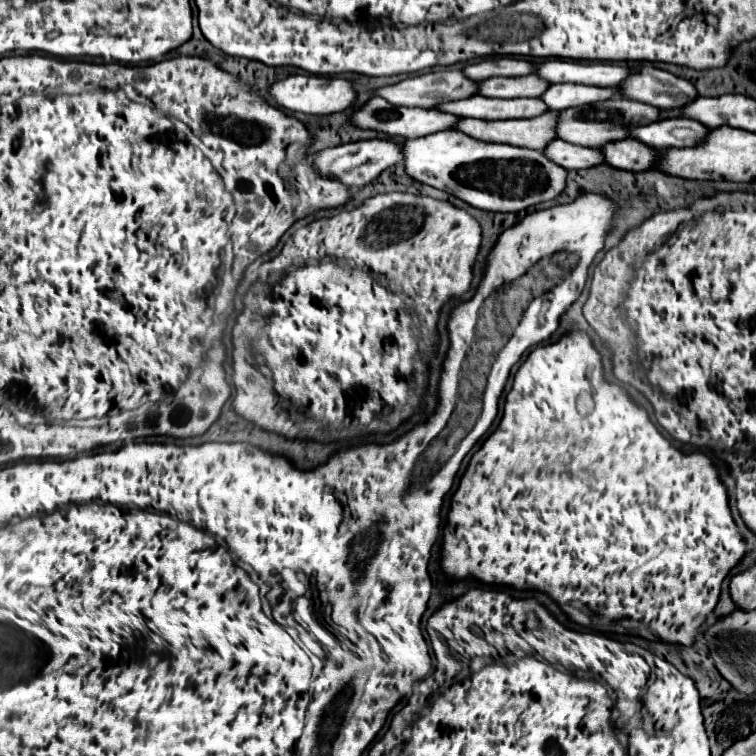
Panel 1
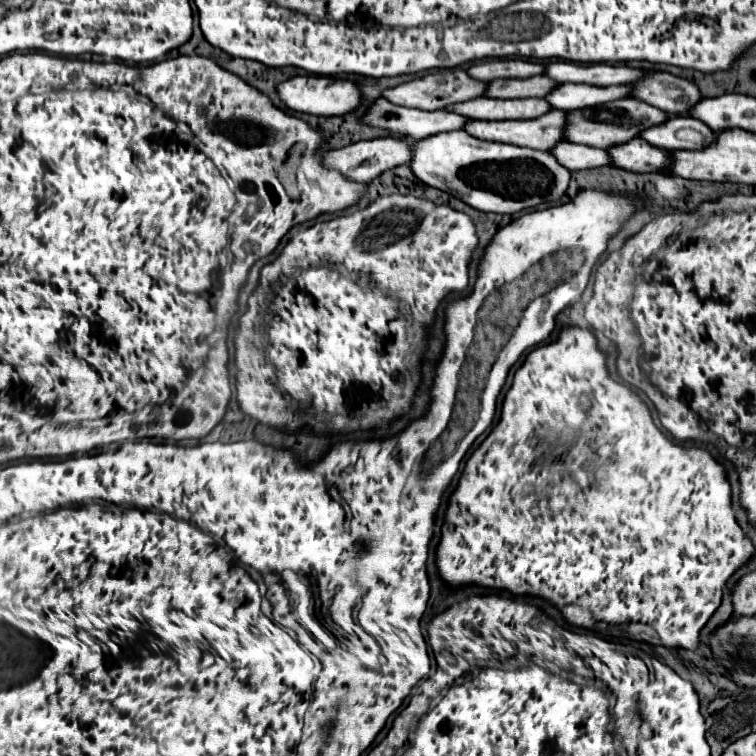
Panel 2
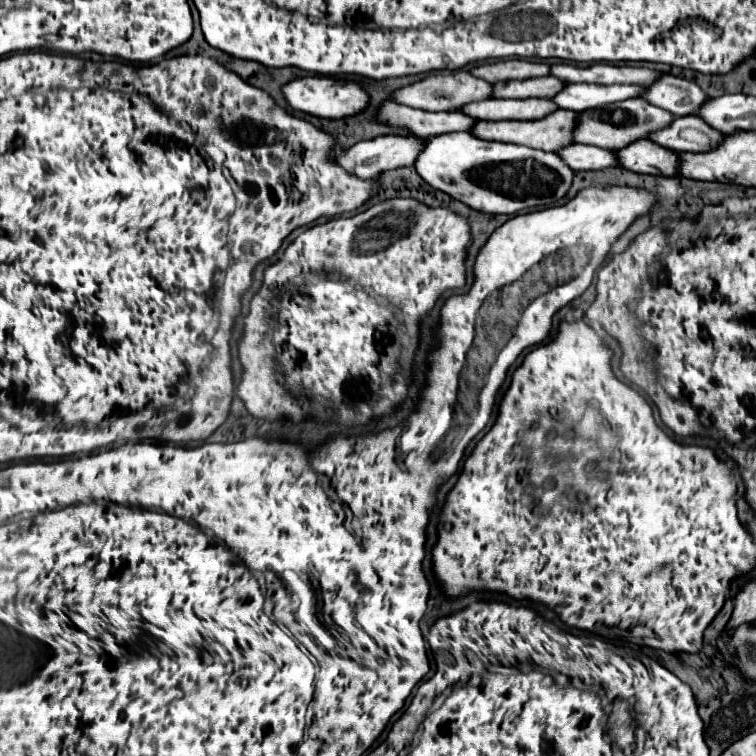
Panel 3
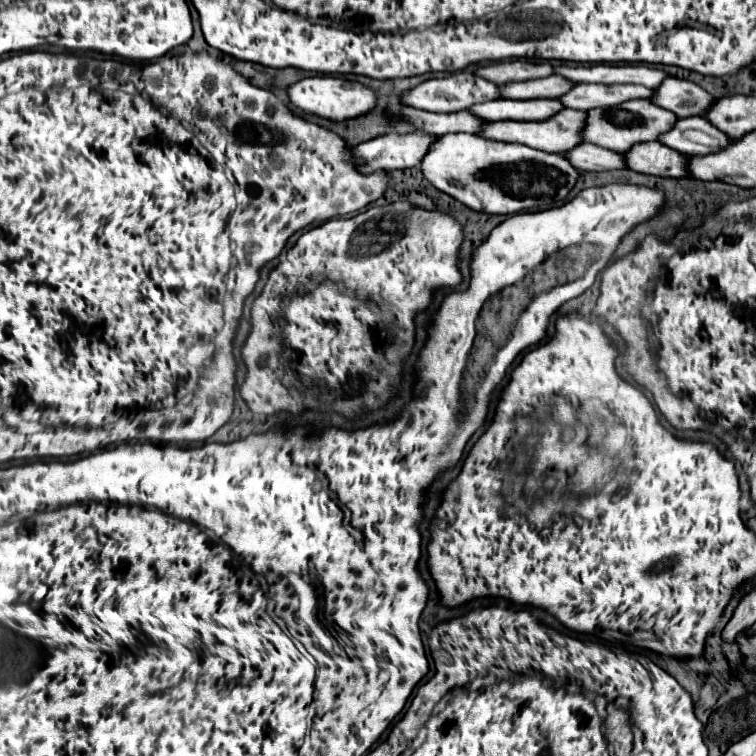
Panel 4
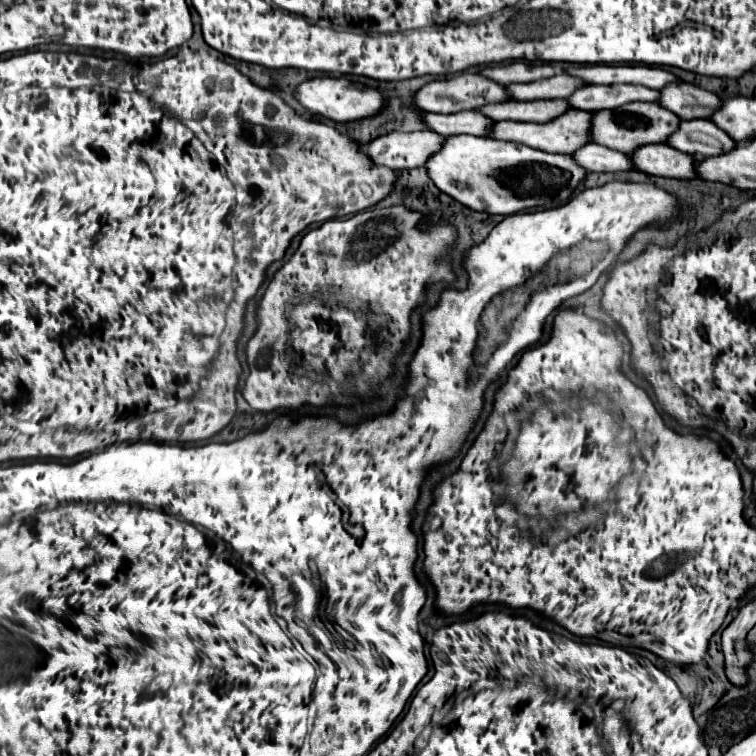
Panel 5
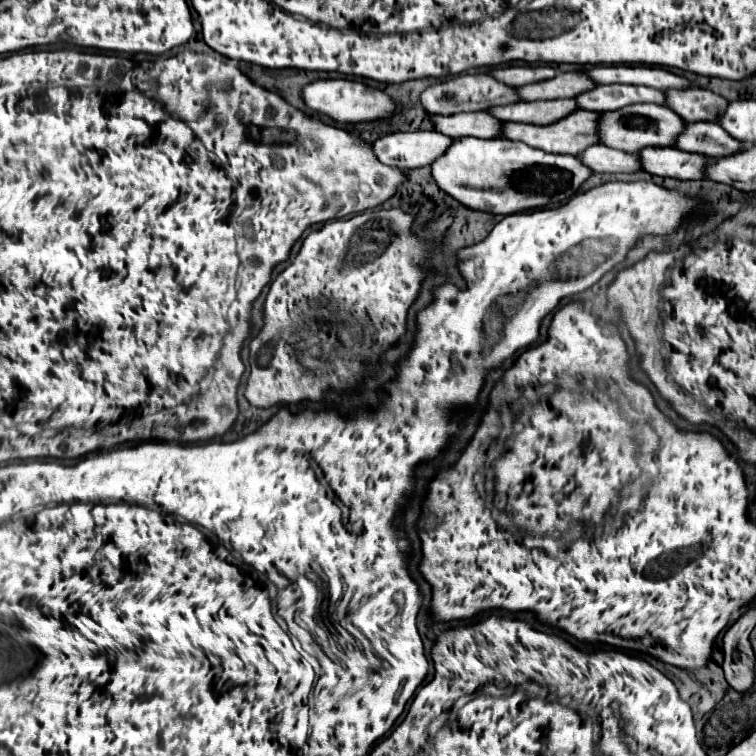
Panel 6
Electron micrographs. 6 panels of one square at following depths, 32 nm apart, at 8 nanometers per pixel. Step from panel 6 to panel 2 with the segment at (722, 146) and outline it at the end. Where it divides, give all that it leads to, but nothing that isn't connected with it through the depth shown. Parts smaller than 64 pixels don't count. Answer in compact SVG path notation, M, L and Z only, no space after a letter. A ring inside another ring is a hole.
M672 116L666 124L650 128L642 138L662 150L698 150L716 140L716 132L694 116Z

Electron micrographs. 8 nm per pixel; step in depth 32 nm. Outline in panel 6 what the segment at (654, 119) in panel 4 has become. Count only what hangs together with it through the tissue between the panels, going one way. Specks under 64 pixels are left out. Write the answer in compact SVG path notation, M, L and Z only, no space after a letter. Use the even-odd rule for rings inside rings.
M634 104L628 108L620 108L616 112L604 112L600 118L600 138L602 144L624 150L624 152L640 152L648 146L654 148L672 148L676 146L676 138L684 132L686 122L666 106L658 104Z

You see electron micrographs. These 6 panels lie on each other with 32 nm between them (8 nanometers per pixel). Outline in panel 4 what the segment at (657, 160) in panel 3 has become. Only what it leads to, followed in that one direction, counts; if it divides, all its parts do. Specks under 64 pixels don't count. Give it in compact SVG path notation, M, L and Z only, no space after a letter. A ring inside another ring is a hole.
M642 142L626 152L626 164L630 170L668 176L668 178L688 178L688 158L660 142Z

